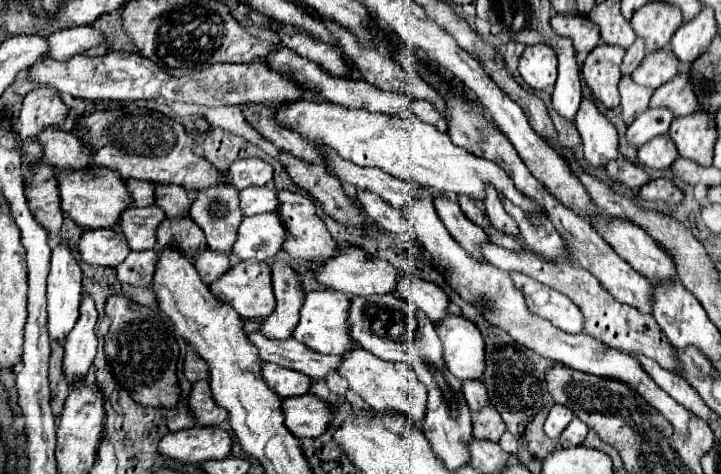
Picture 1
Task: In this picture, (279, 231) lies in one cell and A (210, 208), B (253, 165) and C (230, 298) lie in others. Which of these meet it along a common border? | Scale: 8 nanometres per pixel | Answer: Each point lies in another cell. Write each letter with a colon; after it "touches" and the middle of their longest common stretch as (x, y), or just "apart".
A: touches (237, 236)
B: apart
C: touches (251, 259)

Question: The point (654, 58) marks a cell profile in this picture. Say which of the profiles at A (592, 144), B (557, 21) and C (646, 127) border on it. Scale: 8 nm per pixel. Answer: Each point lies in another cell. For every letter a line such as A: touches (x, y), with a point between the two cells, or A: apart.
A: apart
B: apart
C: apart

